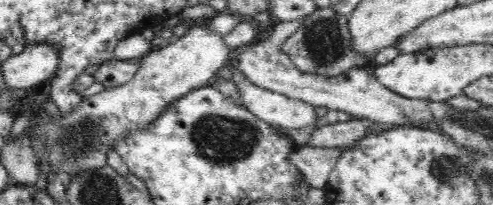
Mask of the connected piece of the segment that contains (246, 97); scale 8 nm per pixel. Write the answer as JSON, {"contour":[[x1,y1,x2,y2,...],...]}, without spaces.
{"contour":[[240,70,232,73,242,105,258,119,288,129,306,127,318,121,314,106,254,85]]}

